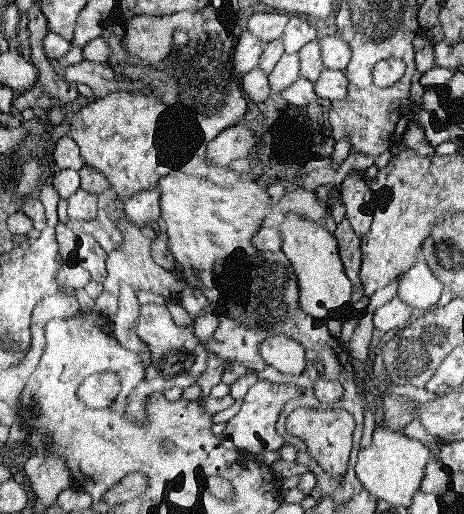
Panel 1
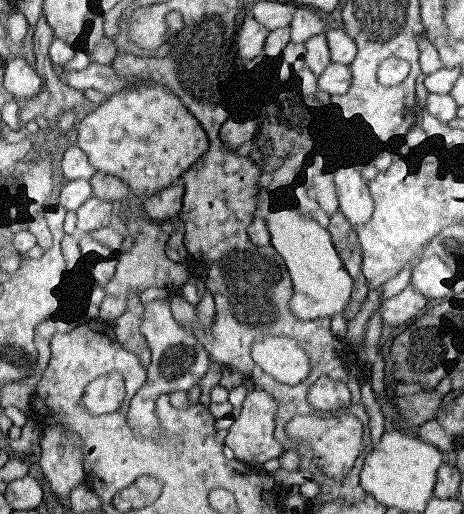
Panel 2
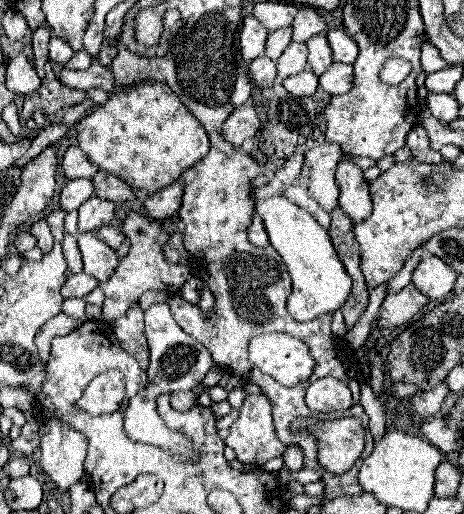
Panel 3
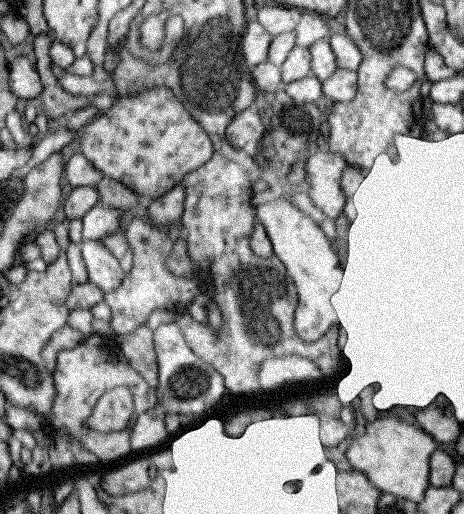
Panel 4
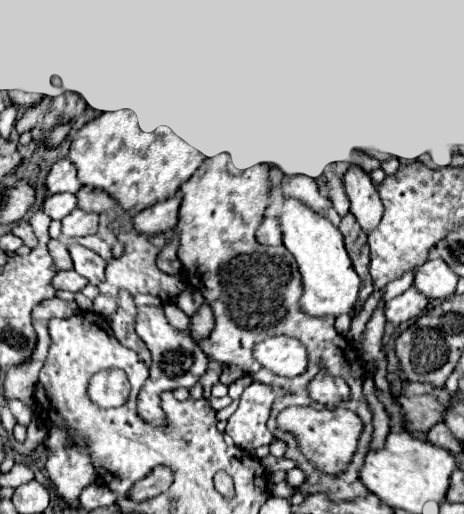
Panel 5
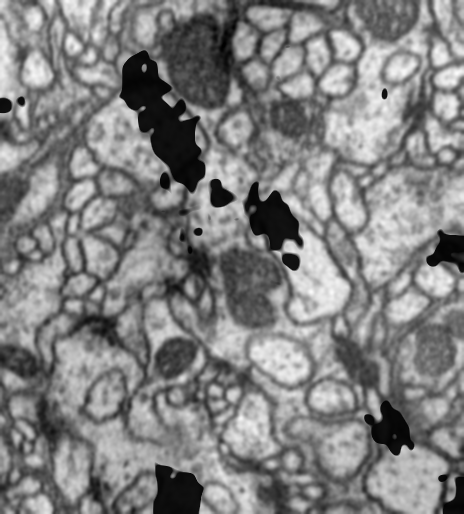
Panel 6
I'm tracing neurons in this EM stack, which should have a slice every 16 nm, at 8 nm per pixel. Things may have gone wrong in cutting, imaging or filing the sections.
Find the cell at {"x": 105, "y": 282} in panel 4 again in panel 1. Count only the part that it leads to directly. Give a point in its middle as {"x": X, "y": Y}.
{"x": 92, "y": 257}

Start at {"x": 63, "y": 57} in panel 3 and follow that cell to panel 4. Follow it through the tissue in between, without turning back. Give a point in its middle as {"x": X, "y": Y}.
{"x": 60, "y": 55}

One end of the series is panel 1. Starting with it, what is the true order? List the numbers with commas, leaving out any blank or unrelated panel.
1, 5, 2, 6, 3, 4

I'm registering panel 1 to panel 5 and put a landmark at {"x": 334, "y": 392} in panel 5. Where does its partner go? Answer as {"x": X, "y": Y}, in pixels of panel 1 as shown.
{"x": 333, "y": 393}

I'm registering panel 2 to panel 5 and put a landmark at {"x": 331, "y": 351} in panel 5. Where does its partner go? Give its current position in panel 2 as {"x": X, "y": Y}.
{"x": 329, "y": 355}

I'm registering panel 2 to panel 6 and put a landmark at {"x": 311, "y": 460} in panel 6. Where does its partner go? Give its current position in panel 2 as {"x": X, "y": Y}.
{"x": 310, "y": 457}

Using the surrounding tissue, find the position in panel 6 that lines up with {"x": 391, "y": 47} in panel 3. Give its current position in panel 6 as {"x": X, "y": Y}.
{"x": 400, "y": 42}

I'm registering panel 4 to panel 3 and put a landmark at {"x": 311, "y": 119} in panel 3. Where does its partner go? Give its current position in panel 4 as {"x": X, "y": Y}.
{"x": 314, "y": 125}

